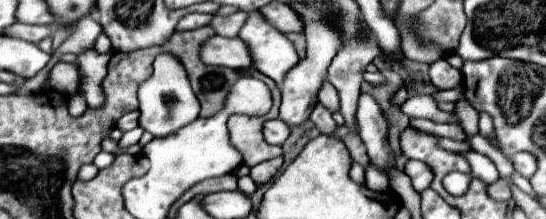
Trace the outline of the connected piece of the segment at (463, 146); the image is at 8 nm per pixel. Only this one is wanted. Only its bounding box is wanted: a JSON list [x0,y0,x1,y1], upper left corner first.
[438,137,471,152]

